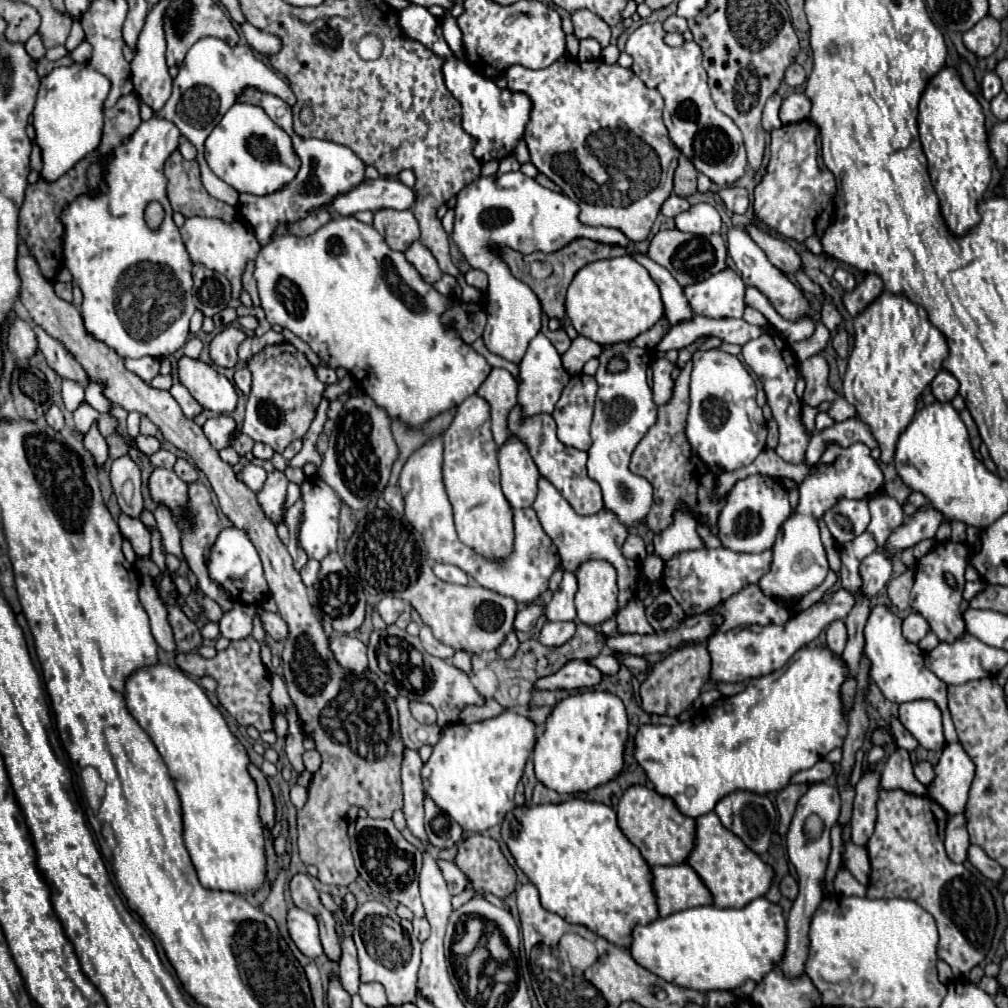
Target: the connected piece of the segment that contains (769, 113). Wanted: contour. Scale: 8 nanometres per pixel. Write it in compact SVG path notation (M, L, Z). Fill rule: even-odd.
M772 95L764 107L764 113L762 113L762 127L770 133L774 131L776 127L780 127L780 119L778 119L778 109L780 109L780 103L782 99L778 95Z

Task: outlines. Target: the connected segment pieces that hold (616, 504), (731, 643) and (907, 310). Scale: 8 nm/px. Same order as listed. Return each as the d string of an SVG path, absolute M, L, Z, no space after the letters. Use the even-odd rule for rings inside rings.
M626 341L626 343L604 345L602 353L598 355L598 361L600 361L600 367L594 375L598 381L598 395L596 395L594 421L590 429L592 447L588 451L588 475L602 487L604 507L614 511L618 519L630 527L644 521L652 505L652 485L628 469L630 453L636 449L640 439L656 421L656 411L658 411L658 405L654 403L654 397L652 397L652 389L648 387L648 381L646 381L650 353ZM616 353L628 359L628 369L612 375L606 371L606 363Z
M840 589L836 593L826 593L822 601L814 603L810 609L794 615L786 625L770 625L762 629L752 627L736 627L730 631L718 631L708 639L708 651L712 657L712 679L714 681L746 681L750 677L768 675L768 671L780 669L800 647L814 641L824 627L828 627L834 619L844 619L852 609L852 595Z
M882 291L862 313L854 317L854 349L848 357L848 369L844 375L844 397L858 411L858 419L870 425L872 435L876 437L882 461L890 463L894 459L894 449L900 433L912 421L916 411L916 399L924 391L926 385L938 375L942 369L942 361L948 357L946 337L930 323L924 307L912 303L906 295L894 295L890 291Z

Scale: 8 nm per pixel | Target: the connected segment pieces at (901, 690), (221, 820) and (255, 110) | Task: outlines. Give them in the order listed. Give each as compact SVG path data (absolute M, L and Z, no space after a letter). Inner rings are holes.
M874 607L872 615L868 619L868 627L864 629L866 635L866 645L864 653L868 655L872 669L870 677L872 681L882 689L886 699L894 703L906 703L906 701L934 701L938 709L942 711L942 723L944 723L944 737L946 743L958 741L948 707L946 707L946 683L940 681L926 665L924 665L924 653L918 649L916 643L908 643L906 637L902 635L902 619L888 611L886 607Z
M164 663L136 669L124 685L124 699L130 715L150 735L158 753L162 755L170 777L176 785L182 803L182 829L184 845L190 853L198 879L208 889L232 891L238 895L250 893L264 883L266 857L264 835L258 819L256 783L248 775L248 755L244 745L230 733L222 713L210 703L204 689L196 685L184 671Z
M236 103L214 127L206 139L208 165L220 179L236 187L238 193L250 195L272 195L294 181L300 169L300 159L294 153L292 141L284 129L280 129L266 111L258 105Z

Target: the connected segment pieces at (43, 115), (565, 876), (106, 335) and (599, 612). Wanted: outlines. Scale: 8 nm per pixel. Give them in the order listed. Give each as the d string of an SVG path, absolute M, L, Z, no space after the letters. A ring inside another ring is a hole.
M72 63L70 67L56 67L40 81L38 99L34 105L34 129L36 129L36 143L42 149L42 161L44 167L40 175L52 183L58 177L62 177L68 169L72 169L78 161L82 161L88 153L96 151L100 147L102 137L102 105L110 91L110 79L100 75L96 69L92 69L88 63Z
M576 797L548 805L520 805L506 813L500 835L516 865L538 889L542 907L560 915L564 921L580 923L610 943L628 949L632 927L636 923L650 923L658 917L656 899L652 899L652 887L648 887L648 879L652 879L652 875L648 875L650 867L620 831L612 807Z
M152 117L144 121L134 131L134 135L124 139L122 145L114 147L108 155L108 161L104 161L104 183L108 191L80 195L62 211L64 265L84 293L82 317L86 331L112 347L120 357L140 359L150 355L164 359L178 351L190 337L188 323L196 311L196 305L192 303L192 263L188 259L180 231L172 221L172 207L166 197L168 179L164 175L164 163L178 147L178 137L180 131L166 119ZM152 201L158 201L166 211L166 219L158 231L152 231L144 221L144 211Z
M588 559L576 569L578 591L576 591L576 611L582 623L600 625L602 621L614 617L618 603L616 569L612 563L602 559Z

